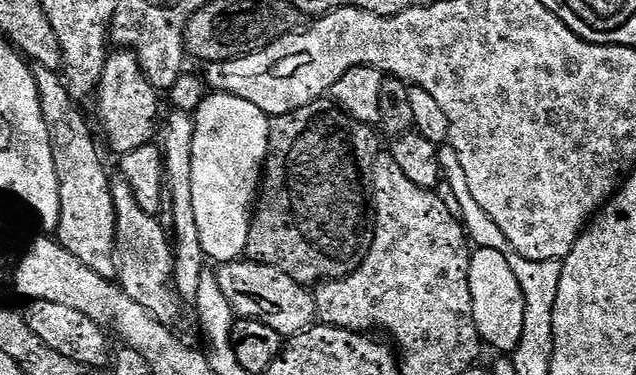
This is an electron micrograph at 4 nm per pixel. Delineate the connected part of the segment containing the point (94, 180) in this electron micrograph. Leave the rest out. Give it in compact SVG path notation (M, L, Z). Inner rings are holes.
M36 65L33 77L39 90L43 122L47 122L47 134L51 138L59 178L61 217L55 229L55 239L58 244L71 250L83 266L91 266L95 274L105 280L113 280L117 275L117 215L113 205L113 184L97 153L93 132L84 114L77 109L80 108L78 101L69 92L68 83L54 69Z

